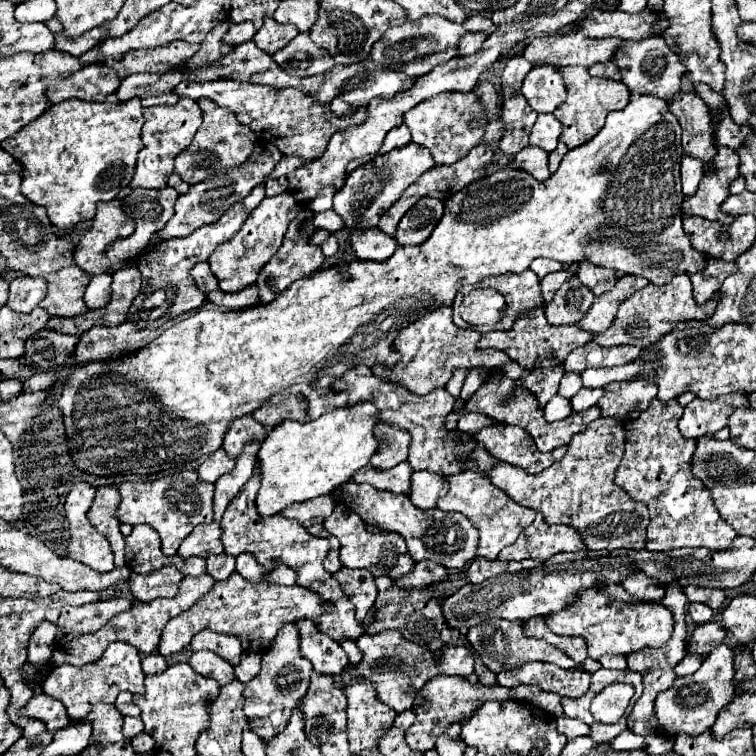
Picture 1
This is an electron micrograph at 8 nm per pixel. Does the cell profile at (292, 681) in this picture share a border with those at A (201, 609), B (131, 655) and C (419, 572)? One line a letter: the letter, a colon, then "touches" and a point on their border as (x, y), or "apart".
A: touches (276, 634)
B: apart
C: apart

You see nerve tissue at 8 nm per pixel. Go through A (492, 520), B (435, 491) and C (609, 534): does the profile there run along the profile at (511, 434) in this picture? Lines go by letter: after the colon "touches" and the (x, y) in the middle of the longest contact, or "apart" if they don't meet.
A: touches (488, 450)
B: apart
C: touches (530, 472)

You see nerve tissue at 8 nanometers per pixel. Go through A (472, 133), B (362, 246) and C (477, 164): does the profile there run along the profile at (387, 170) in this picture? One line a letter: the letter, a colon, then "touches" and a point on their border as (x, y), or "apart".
A: touches (426, 148)
B: touches (364, 228)
C: touches (401, 194)

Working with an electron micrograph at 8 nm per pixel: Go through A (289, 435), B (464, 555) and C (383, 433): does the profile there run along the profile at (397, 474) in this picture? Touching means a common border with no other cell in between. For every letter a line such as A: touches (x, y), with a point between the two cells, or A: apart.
A: touches (359, 469)
B: touches (379, 489)
C: touches (387, 469)

